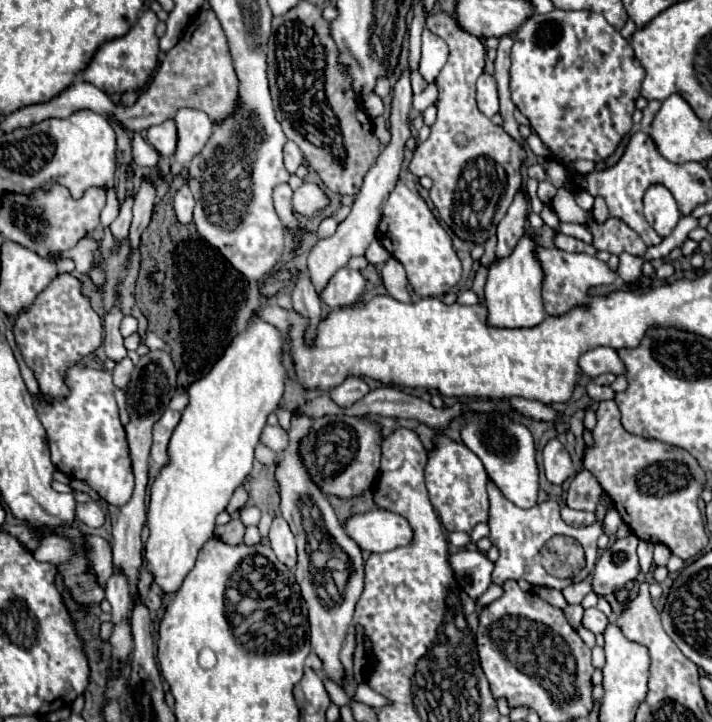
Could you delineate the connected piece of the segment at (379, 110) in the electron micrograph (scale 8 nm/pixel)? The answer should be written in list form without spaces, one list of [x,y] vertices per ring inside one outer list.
[[[371,94],[365,102],[363,102],[363,108],[365,112],[371,118],[377,118],[383,114],[383,100],[377,96],[377,94]]]

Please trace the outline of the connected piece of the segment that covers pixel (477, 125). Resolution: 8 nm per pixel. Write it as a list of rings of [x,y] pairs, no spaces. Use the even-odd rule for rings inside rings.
[[[445,12],[429,16],[427,28],[445,38],[451,52],[435,80],[439,86],[437,120],[431,126],[431,136],[413,152],[409,170],[415,176],[429,176],[433,180],[429,198],[441,220],[461,240],[485,246],[485,242],[495,236],[493,232],[497,224],[507,214],[515,192],[521,188],[525,150],[477,108],[475,82],[483,74],[485,66],[485,46],[481,40],[461,30],[457,20]]]

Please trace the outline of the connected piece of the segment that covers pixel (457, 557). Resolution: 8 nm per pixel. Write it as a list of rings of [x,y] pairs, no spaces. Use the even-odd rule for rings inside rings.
[[[463,550],[449,556],[459,586],[477,600],[491,584],[491,572],[495,564],[479,550]]]

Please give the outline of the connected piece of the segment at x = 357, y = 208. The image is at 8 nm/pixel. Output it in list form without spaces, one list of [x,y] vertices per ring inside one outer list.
[[[405,72],[401,76],[401,80],[395,84],[395,90],[393,90],[393,104],[391,104],[391,120],[389,120],[389,130],[391,130],[391,142],[387,144],[387,148],[379,154],[375,166],[367,172],[365,180],[363,180],[363,186],[359,190],[359,194],[355,196],[355,204],[351,208],[351,214],[337,226],[337,232],[329,238],[323,238],[319,240],[311,254],[309,254],[309,260],[307,260],[307,274],[309,274],[309,280],[313,282],[317,294],[323,292],[323,288],[327,286],[327,282],[331,280],[331,276],[339,270],[339,268],[345,268],[349,258],[353,256],[363,256],[367,246],[371,244],[371,240],[375,240],[377,236],[377,226],[379,226],[379,220],[381,220],[381,208],[385,206],[391,190],[395,188],[397,184],[397,178],[399,178],[399,170],[401,170],[401,162],[403,162],[403,148],[405,148],[405,142],[407,138],[411,136],[411,130],[407,126],[407,116],[409,116],[409,108],[411,108],[411,98],[413,98],[413,92],[411,92],[411,82],[409,82],[409,72]]]

